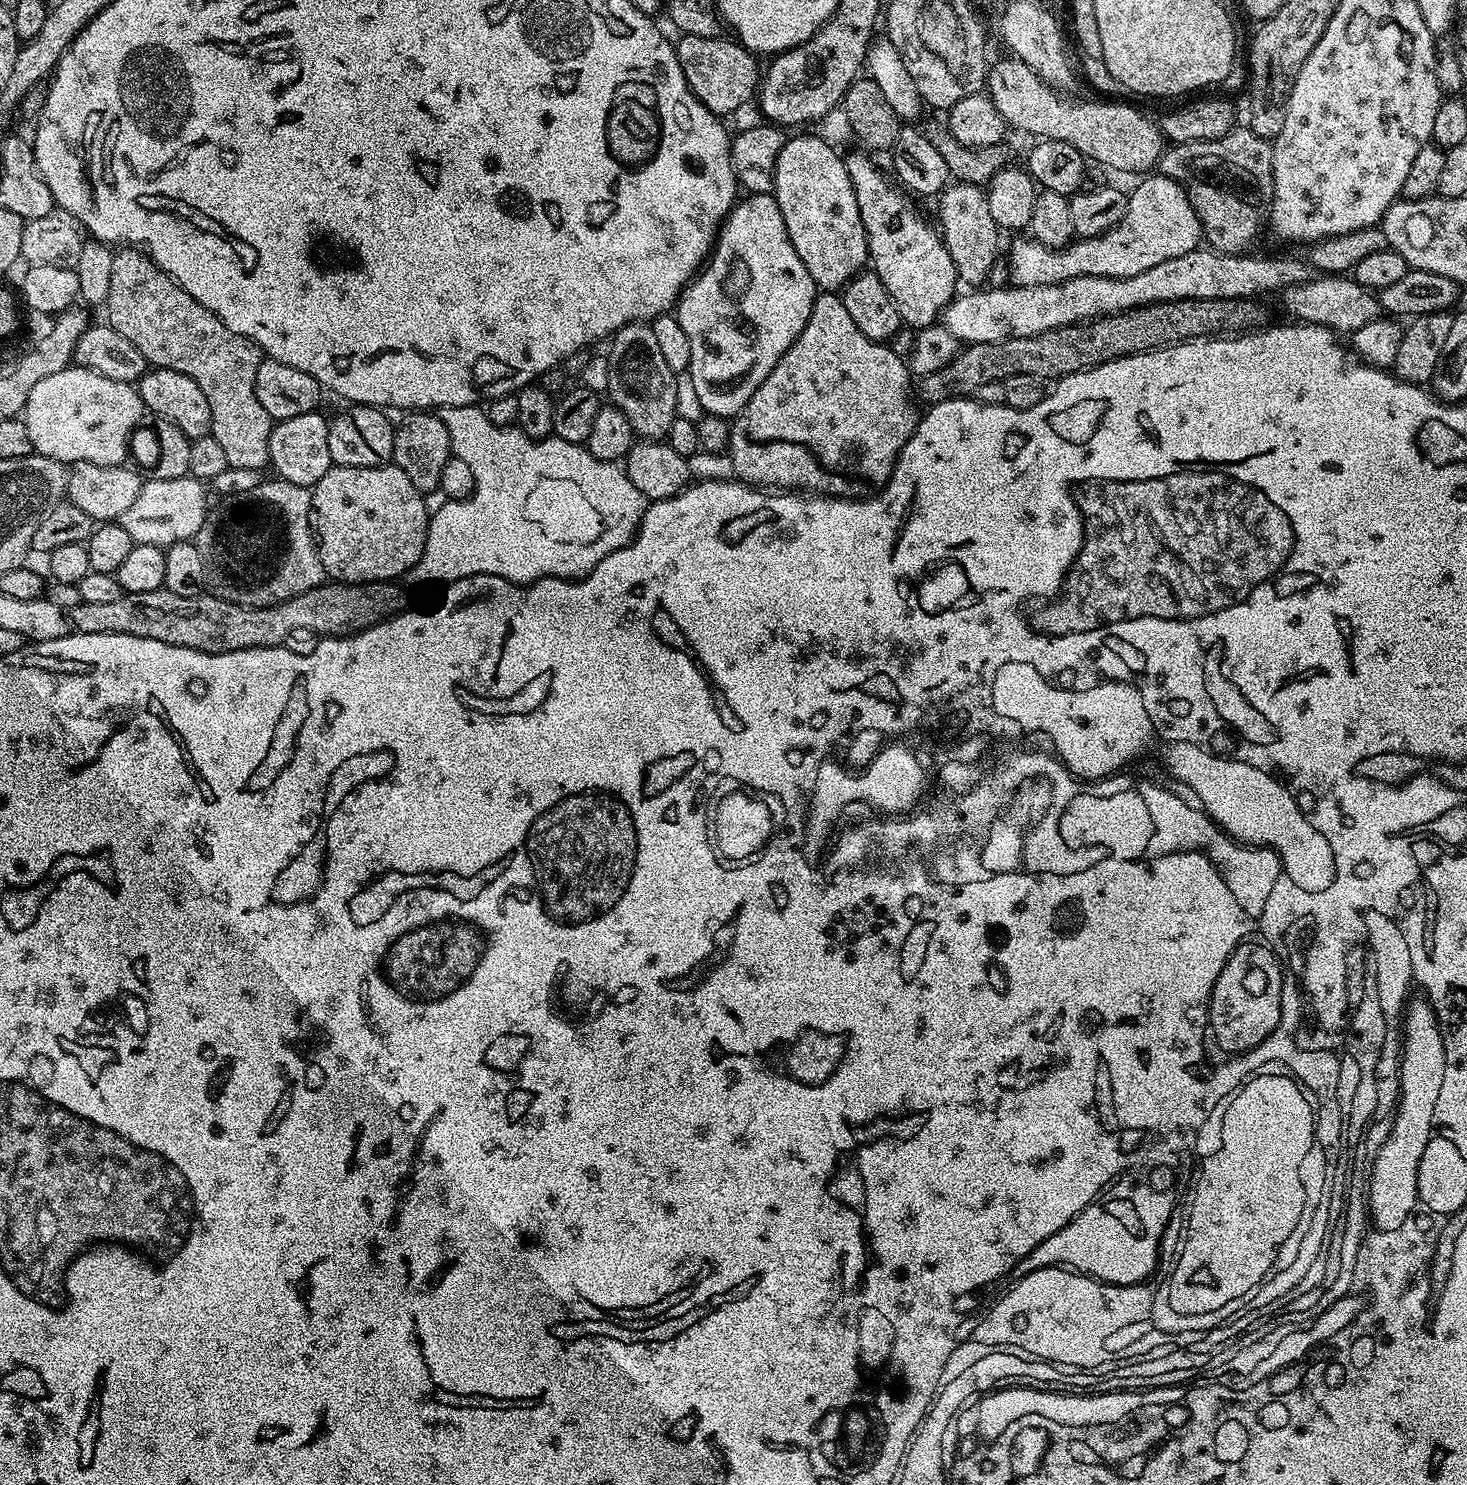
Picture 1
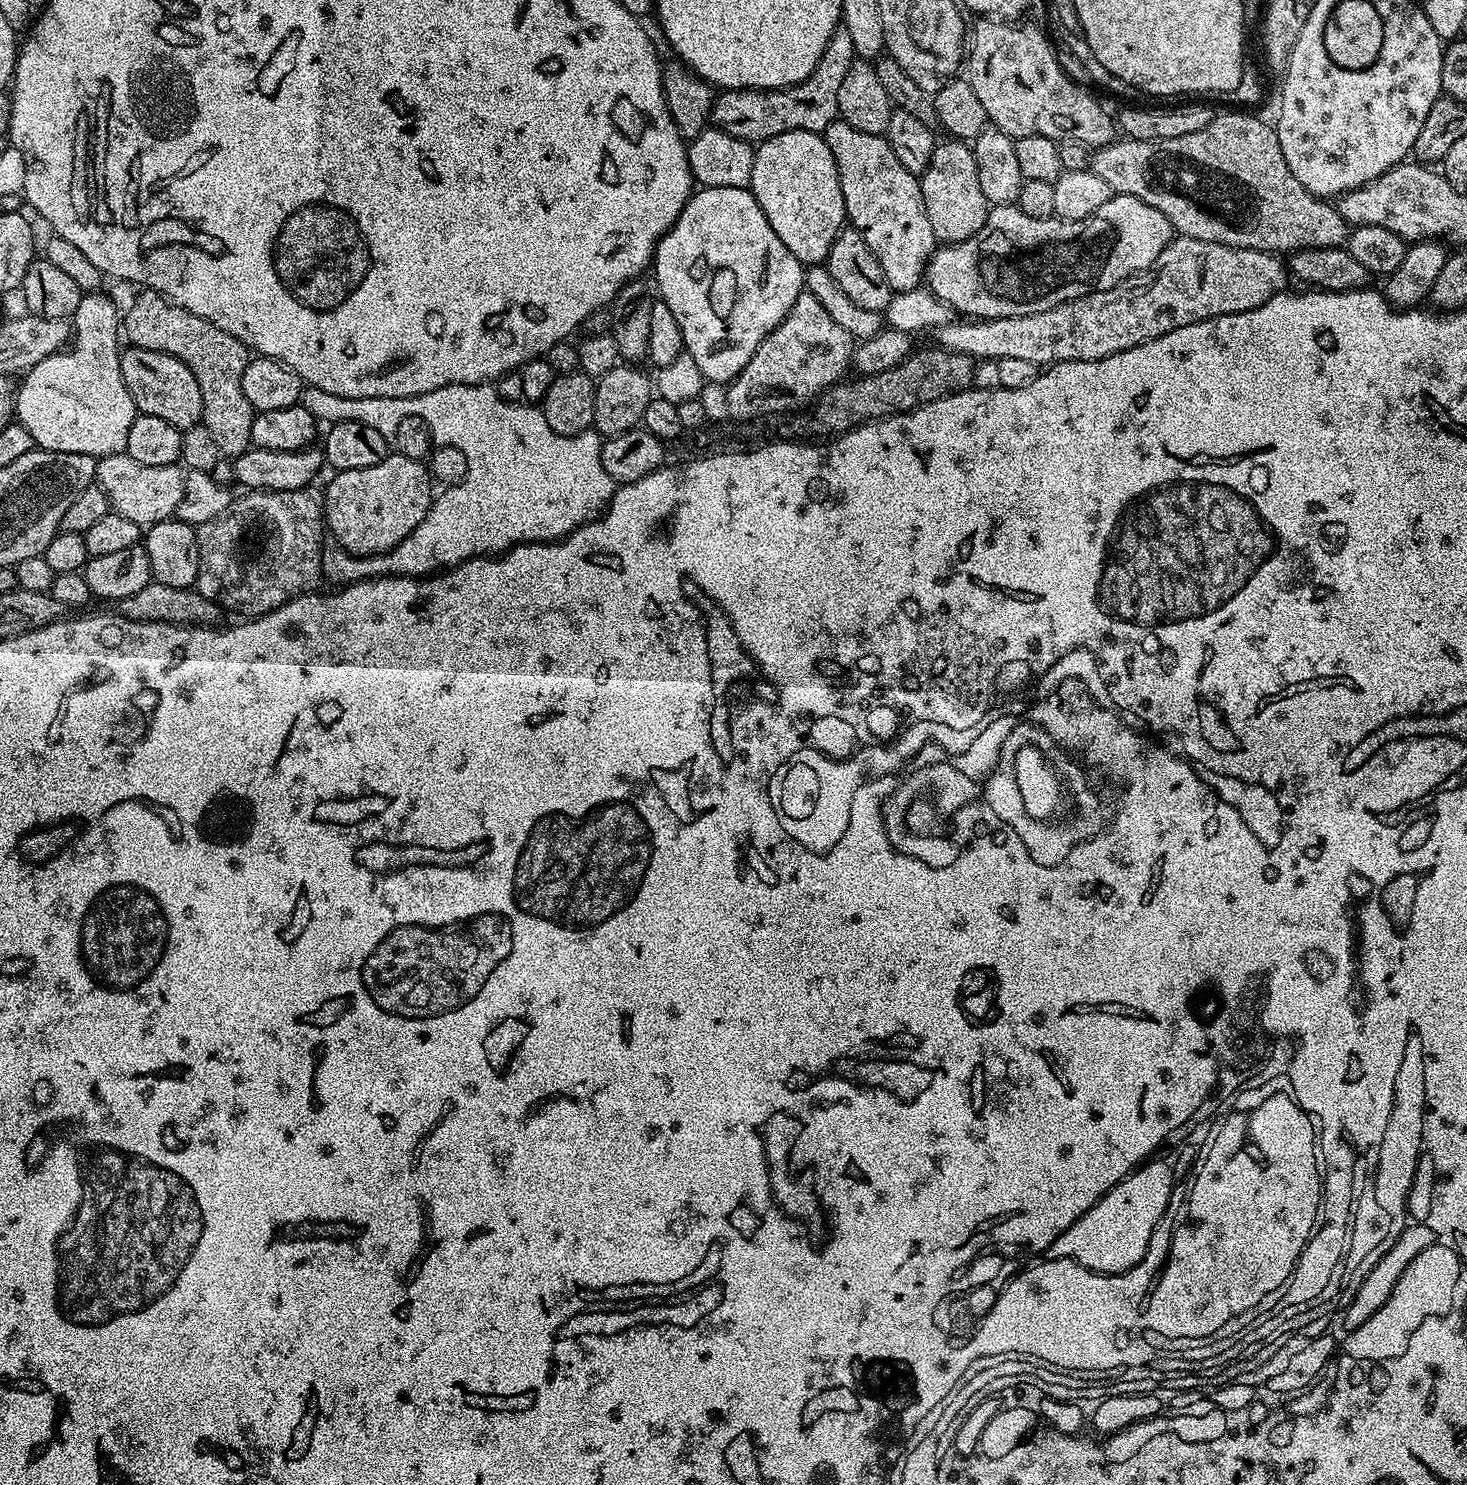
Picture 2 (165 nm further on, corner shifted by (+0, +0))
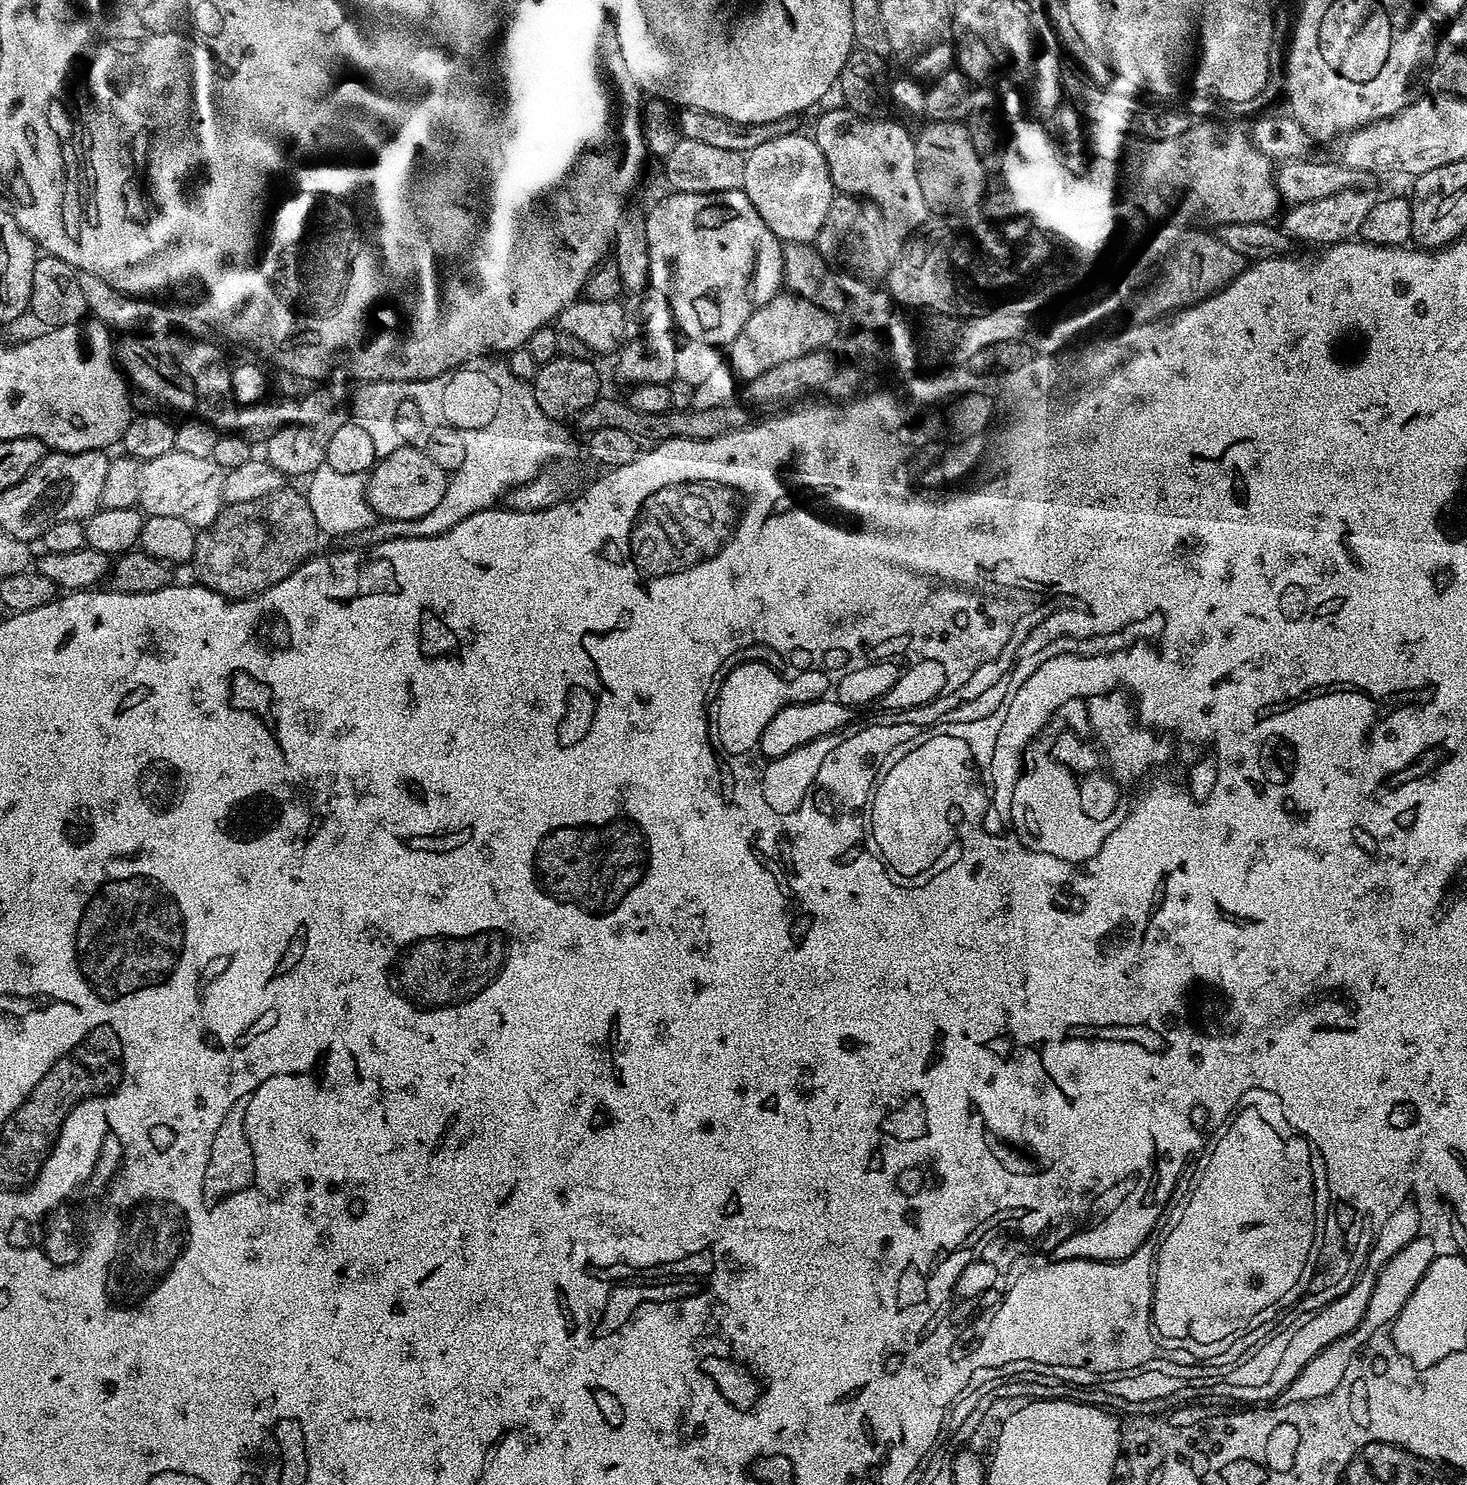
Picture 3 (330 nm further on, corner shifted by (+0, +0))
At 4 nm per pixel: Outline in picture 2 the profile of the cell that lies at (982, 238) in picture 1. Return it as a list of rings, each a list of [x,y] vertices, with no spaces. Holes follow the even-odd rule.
[[[948,138],[937,143],[930,166],[919,177],[926,215],[941,245],[947,246],[968,240],[989,223],[988,199],[982,194],[982,182],[978,182],[978,162],[975,151],[965,141]]]

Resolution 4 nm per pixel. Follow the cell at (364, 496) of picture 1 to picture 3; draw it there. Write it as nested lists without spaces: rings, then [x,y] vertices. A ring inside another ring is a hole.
[[[396,447],[400,448],[394,449],[392,453],[389,451],[387,454],[381,455],[371,472],[367,473],[364,489],[365,498],[375,515],[384,520],[420,520],[426,514],[430,514],[430,510],[434,510],[434,506],[438,506],[438,502],[442,502],[448,489],[450,476],[449,473],[442,470],[442,466],[430,462],[428,455],[419,447]]]

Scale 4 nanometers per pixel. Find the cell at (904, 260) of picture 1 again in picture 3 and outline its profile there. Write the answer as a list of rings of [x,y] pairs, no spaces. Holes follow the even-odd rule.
[[[847,106],[839,107],[822,113],[814,131],[818,150],[822,150],[830,170],[833,189],[871,202],[889,229],[915,233],[929,219],[930,209],[926,198],[922,198],[922,186],[918,186],[913,133],[892,120],[859,116]]]

